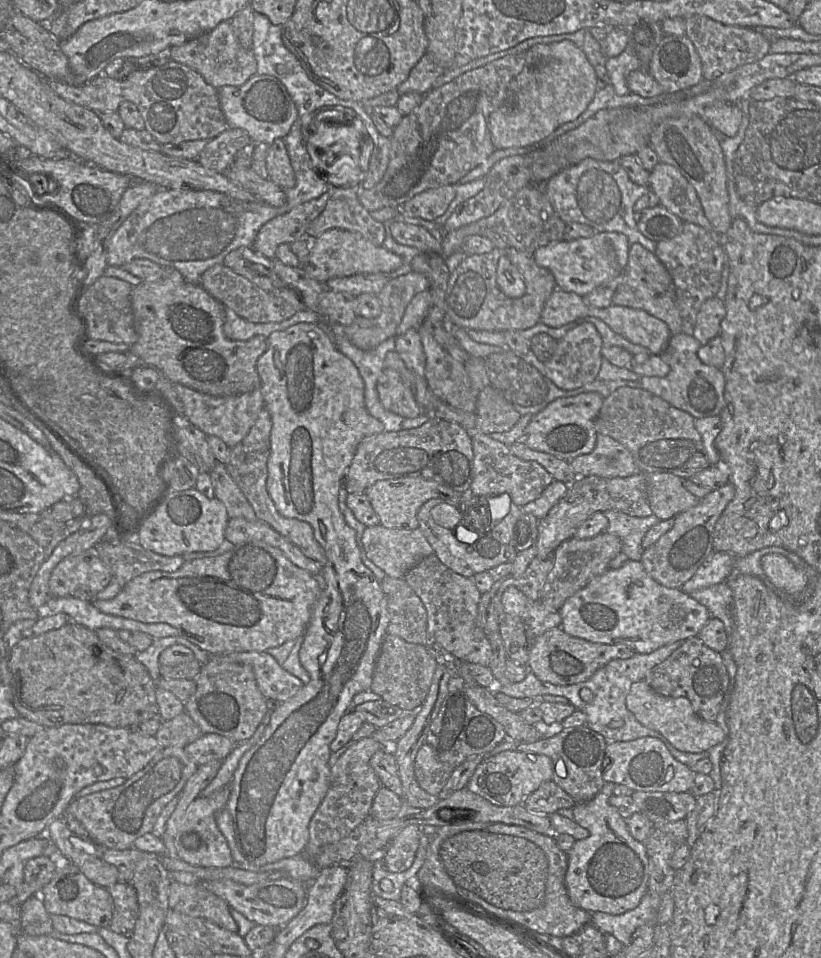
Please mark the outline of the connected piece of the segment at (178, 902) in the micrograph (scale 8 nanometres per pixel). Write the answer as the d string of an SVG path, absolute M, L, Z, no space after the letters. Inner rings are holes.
M172 880L169 887L171 910L210 920L232 932L238 932L238 924L231 915L231 908L220 897L209 891L203 884L185 885Z

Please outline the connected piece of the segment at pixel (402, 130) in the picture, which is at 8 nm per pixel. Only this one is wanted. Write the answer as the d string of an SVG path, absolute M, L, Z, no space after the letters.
M525 52L509 55L470 70L427 92L421 104L404 115L394 127L390 138L389 163L382 179L371 189L356 187L358 199L364 208L369 212L384 207L401 208L406 201L423 191L458 184L469 171L483 163L495 150L489 130L489 116L507 101L510 83L525 66Z

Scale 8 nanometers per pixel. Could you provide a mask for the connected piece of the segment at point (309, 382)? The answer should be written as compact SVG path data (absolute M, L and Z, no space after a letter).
M298 323L288 327L286 330L275 331L270 334L268 337L268 348L257 361L257 371L261 379L264 408L268 410L272 419L270 456L267 463L267 491L280 514L288 518L297 518L311 525L314 537L322 546L326 555L326 562L321 569L321 573L325 580L325 587L320 592L312 608L311 618L304 631L303 643L299 650L300 663L309 673L310 680L308 683L304 684L294 696L277 705L262 737L241 758L230 785L230 797L226 807L233 816L237 846L246 861L251 865L265 866L304 852L309 841L310 820L325 797L330 783L330 766L328 764L330 754L332 753L330 744L336 736L341 718L353 706L354 696L357 693L371 690L376 661L383 639L387 635L386 630L390 619L387 610L387 599L381 588L380 581L378 581L371 570L363 564L356 543L355 530L346 523L338 506L339 491L343 487L346 471L353 460L358 445L365 437L384 432L383 423L371 416L367 411L364 397L364 381L357 367L337 349L330 335L319 327L318 324Z

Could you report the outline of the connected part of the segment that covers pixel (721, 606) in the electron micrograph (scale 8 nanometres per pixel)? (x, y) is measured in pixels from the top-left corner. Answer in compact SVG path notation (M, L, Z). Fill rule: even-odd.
M727 581L693 591L692 598L706 606L713 617L719 618L729 634L733 627L733 591Z

